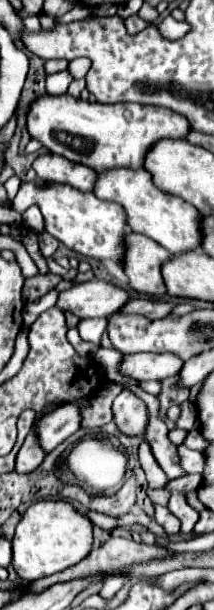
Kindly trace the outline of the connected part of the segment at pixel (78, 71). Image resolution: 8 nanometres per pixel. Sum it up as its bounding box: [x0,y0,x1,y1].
[69,57,91,79]

